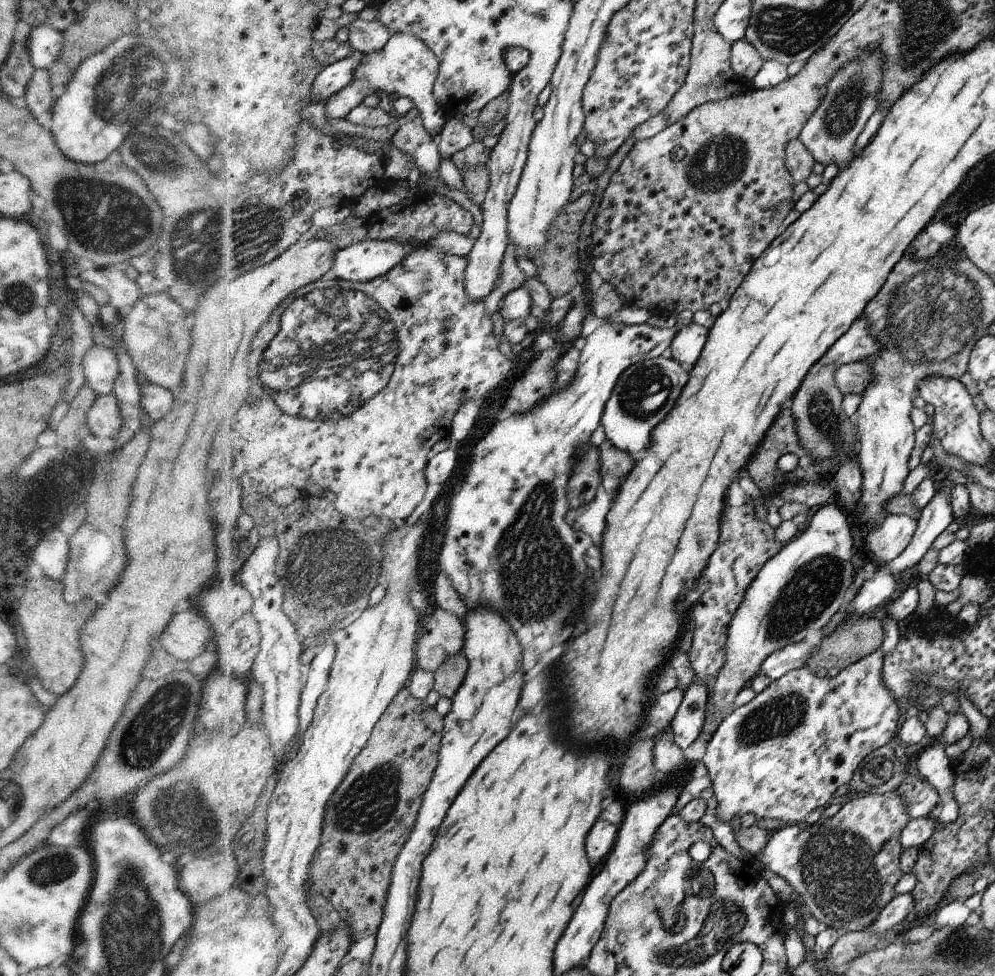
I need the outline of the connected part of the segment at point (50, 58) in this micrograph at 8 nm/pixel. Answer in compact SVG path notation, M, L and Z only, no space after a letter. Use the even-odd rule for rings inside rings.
M40 24L31 29L28 38L30 60L35 70L52 68L63 49L63 32L58 32L46 24Z

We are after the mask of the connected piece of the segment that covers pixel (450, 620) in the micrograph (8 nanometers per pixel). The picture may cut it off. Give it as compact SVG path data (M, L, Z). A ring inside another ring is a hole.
M438 606L423 622L416 648L417 666L436 673L466 646L465 620Z

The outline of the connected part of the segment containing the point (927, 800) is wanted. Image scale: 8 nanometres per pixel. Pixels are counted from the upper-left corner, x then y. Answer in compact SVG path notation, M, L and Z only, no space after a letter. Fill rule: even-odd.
M908 775L896 791L906 804L911 819L928 817L939 810L940 795L927 780Z

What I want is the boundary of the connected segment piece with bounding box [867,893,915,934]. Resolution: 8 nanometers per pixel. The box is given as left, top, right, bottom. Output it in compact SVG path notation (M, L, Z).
M911 893L896 895L886 905L886 908L882 909L878 920L874 920L874 924L870 924L867 930L874 930L874 932L882 934L882 932L886 932L886 930L895 928L913 914L914 903L914 898L912 898Z

